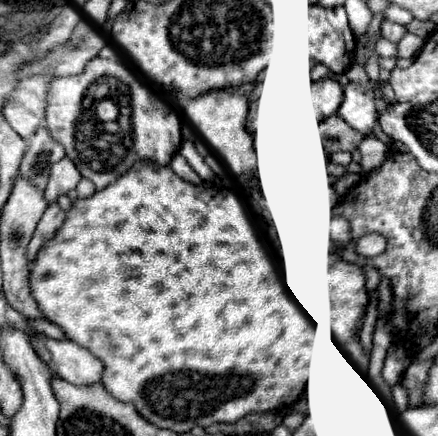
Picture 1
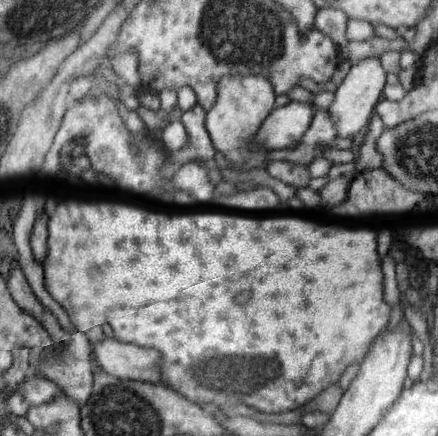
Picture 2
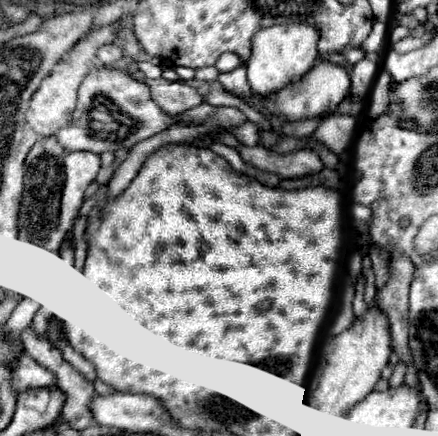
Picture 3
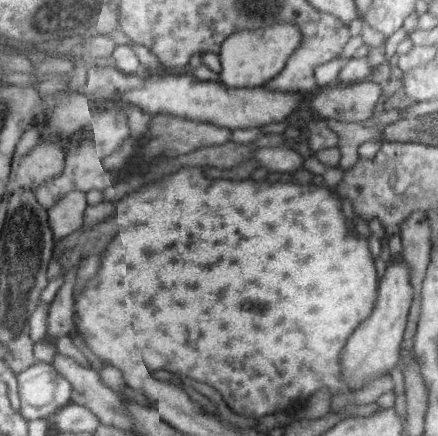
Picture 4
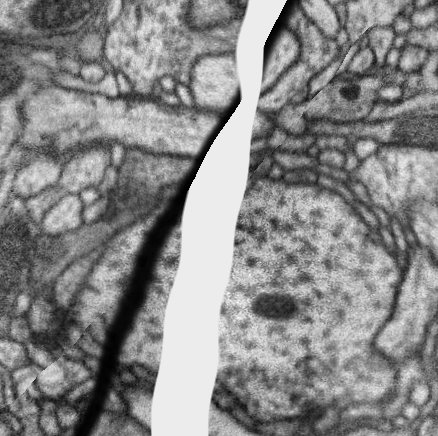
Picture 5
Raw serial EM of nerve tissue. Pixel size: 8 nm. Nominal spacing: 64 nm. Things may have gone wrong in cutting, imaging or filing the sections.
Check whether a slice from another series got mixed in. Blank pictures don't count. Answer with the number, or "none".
none

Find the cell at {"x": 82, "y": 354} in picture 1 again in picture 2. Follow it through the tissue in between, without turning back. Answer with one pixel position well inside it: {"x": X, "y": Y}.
{"x": 127, "y": 360}

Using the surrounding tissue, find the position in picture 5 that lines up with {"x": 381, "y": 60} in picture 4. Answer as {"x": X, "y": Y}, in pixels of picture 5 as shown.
{"x": 378, "y": 55}

